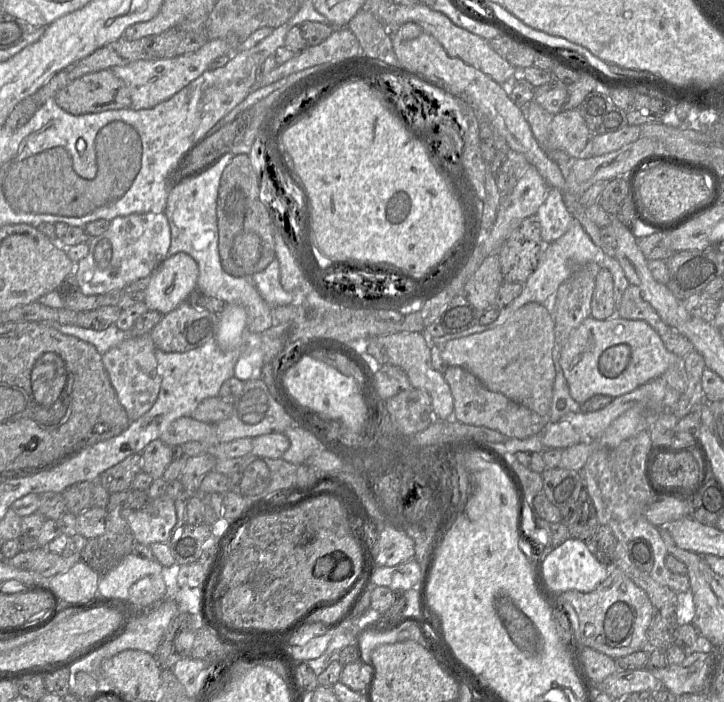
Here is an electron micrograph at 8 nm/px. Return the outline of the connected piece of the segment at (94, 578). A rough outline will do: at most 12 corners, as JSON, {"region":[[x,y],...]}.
{"region":[[80,560],[43,587],[61,606],[97,597],[99,575]]}

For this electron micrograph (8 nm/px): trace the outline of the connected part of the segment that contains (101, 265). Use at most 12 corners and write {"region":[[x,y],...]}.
{"region":[[165,214],[119,216],[90,237],[87,296],[150,277],[168,257]]}

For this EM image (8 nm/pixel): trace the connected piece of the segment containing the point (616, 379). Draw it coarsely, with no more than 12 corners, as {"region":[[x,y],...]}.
{"region":[[586,318],[560,352],[571,397],[617,397],[682,358],[643,320]]}

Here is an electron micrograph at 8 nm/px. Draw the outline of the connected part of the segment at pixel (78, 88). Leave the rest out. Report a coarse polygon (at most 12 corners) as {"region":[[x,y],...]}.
{"region":[[110,69],[86,74],[54,100],[72,115],[130,108]]}

